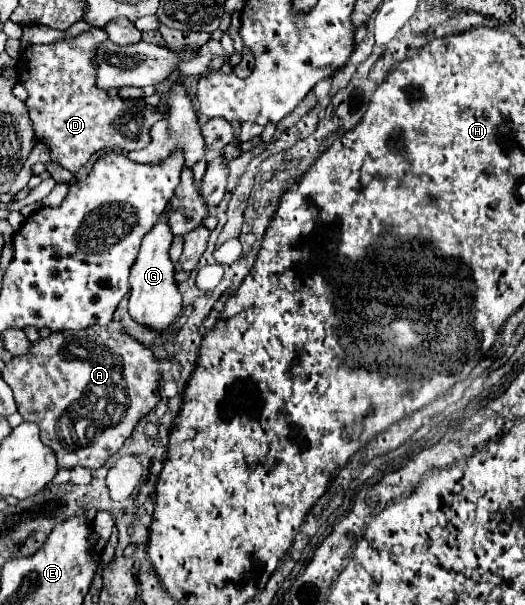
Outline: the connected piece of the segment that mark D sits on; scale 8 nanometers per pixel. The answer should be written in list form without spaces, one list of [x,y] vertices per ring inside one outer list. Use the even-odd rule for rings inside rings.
[[[92,30],[72,40],[58,40],[48,46],[30,46],[26,56],[16,66],[20,84],[28,90],[26,108],[34,124],[34,132],[40,142],[50,148],[52,162],[76,174],[92,154],[102,148],[140,150],[148,144],[148,130],[164,114],[144,102],[124,102],[118,96],[110,98],[94,84],[92,50],[104,42],[108,34],[104,30]],[[130,114],[130,122],[126,120]]]

